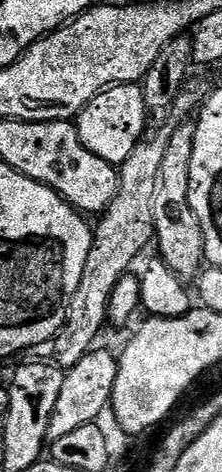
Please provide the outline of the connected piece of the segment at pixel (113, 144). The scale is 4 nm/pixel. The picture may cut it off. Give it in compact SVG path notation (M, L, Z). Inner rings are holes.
M141 84L112 85L105 89L96 99L92 99L76 118L80 143L92 151L92 155L100 155L108 164L121 167L124 159L132 155L138 142L143 140L148 129L148 114L144 107L144 95Z

